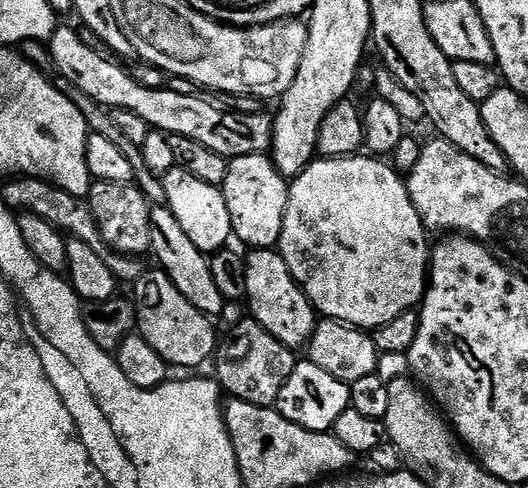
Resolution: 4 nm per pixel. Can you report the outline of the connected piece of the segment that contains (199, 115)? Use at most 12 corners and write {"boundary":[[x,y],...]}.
{"boundary":[[71,26],[49,36],[59,76],[110,111],[226,159],[270,152],[273,117],[143,86]]}

